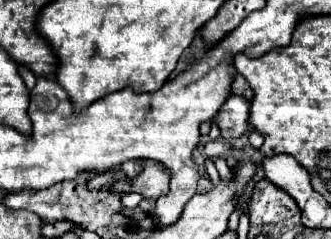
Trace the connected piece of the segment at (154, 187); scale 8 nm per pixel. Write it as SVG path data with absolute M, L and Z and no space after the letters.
M143 159L139 161L141 163L141 173L133 179L125 179L125 181L115 181L111 185L111 189L115 193L129 193L129 191L135 191L135 193L141 193L143 197L151 197L151 199L159 199L161 195L165 195L169 191L169 179L171 179L171 173L165 165L157 163L157 161L149 161L149 159Z

